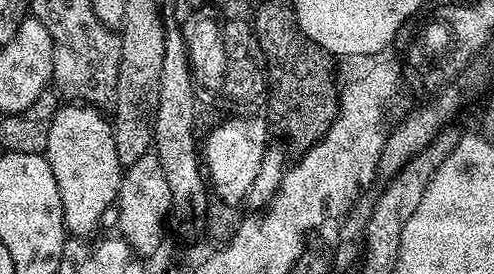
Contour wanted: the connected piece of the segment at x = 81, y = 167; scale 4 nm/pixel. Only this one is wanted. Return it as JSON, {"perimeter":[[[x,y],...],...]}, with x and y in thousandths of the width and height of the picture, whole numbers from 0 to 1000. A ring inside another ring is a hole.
{"perimeter":[[[134,380],[115,401],[97,478],[89,573],[121,686],[136,843],[152,869],[180,872],[215,763],[233,748],[251,624],[235,569],[231,464],[206,412],[180,380]]]}

